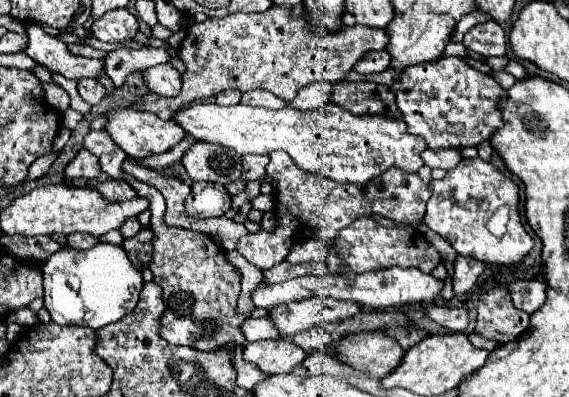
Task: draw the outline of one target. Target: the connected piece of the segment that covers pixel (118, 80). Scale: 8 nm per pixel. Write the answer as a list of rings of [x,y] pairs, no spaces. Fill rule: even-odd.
[[[117,47],[109,51],[103,59],[105,73],[113,83],[119,87],[123,85],[127,75],[135,71],[149,69],[153,65],[161,65],[169,61],[169,53],[165,47],[141,47],[141,49],[129,49],[129,47]]]

